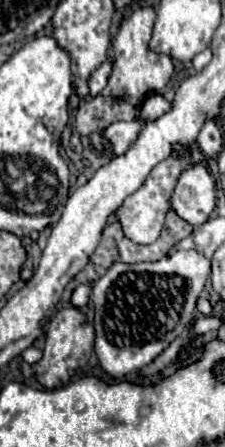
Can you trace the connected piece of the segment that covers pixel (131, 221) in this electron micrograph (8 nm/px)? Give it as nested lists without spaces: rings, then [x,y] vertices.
[[[175,146],[173,156],[167,158],[167,160],[163,160],[161,164],[157,164],[157,166],[151,170],[151,174],[147,176],[147,180],[143,182],[143,186],[141,186],[135,194],[131,194],[131,196],[123,202],[123,206],[115,212],[117,218],[119,218],[119,222],[121,222],[121,226],[123,226],[123,232],[125,232],[133,242],[137,242],[137,244],[151,244],[151,242],[155,242],[155,240],[159,238],[161,228],[163,228],[163,222],[165,222],[165,214],[167,214],[167,210],[171,208],[169,198],[171,198],[171,192],[173,192],[173,188],[175,188],[177,176],[179,176],[185,168],[189,168],[189,166],[191,166],[191,156],[189,156],[189,152],[183,150],[181,146]]]

